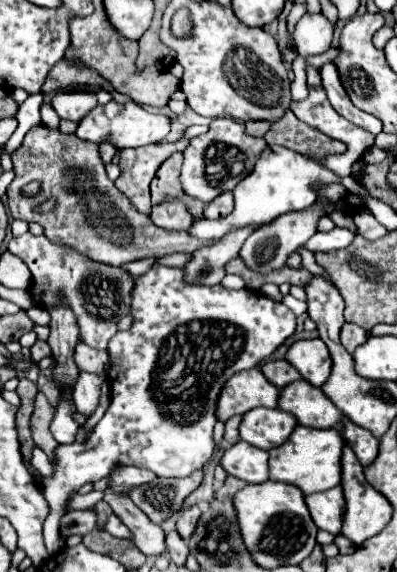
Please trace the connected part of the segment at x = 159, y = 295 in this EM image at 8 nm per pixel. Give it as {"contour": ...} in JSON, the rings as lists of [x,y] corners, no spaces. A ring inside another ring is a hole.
{"contour":[[[155,264],[149,272],[135,278],[133,300],[131,300],[133,326],[127,332],[117,332],[109,342],[111,370],[107,372],[111,384],[111,404],[93,434],[83,444],[67,444],[55,450],[53,478],[41,482],[43,496],[51,508],[43,524],[43,538],[46,549],[58,552],[65,543],[59,535],[59,520],[65,514],[69,498],[85,484],[107,478],[113,466],[137,466],[147,468],[163,478],[185,478],[195,470],[205,468],[215,452],[213,426],[217,422],[217,398],[227,378],[235,372],[259,366],[267,360],[293,332],[295,314],[279,302],[265,298],[259,292],[241,288],[227,290],[223,286],[197,286],[183,282],[181,268],[167,268]],[[197,320],[197,328],[181,328]],[[163,410],[181,410],[181,424],[165,416]]]}

